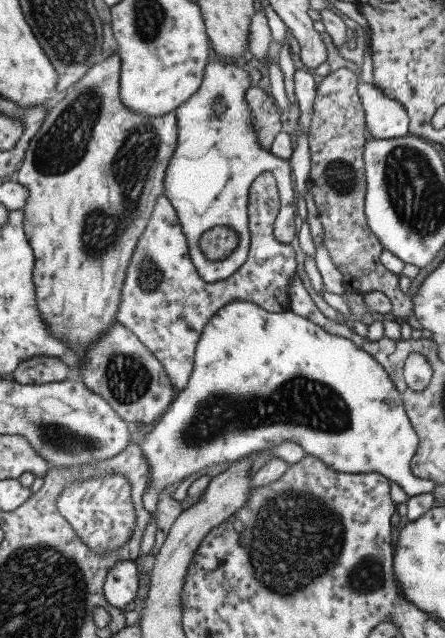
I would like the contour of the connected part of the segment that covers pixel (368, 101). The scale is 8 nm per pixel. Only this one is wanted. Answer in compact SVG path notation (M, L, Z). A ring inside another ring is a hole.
M360 80L357 82L356 92L370 136L374 139L391 139L409 134L408 117L400 103L374 89L372 84Z

